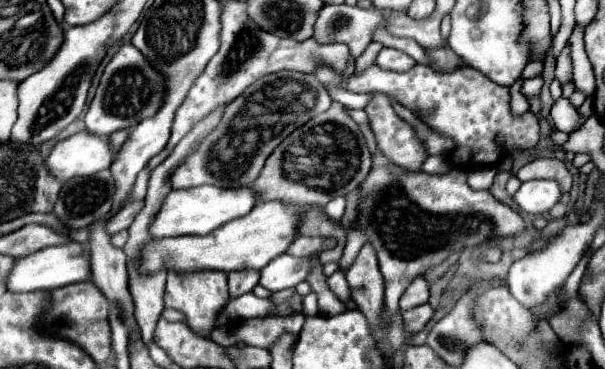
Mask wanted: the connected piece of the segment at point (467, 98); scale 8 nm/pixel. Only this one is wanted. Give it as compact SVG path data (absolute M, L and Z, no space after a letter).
M317 62L315 70L317 80L323 85L335 85L348 89L354 93L369 92L389 92L395 96L395 100L407 108L415 108L417 112L421 112L425 116L425 124L429 124L431 128L435 128L437 132L449 136L455 140L457 148L453 150L453 164L465 164L473 158L475 150L483 150L483 166L485 164L495 164L499 162L499 158L503 154L509 154L513 148L533 148L539 140L539 122L535 118L535 114L531 110L527 110L525 114L517 116L511 112L511 94L509 94L509 86L497 86L493 80L489 80L485 74L481 74L479 70L465 66L465 68L457 68L453 74L437 74L433 68L429 66L421 66L417 64L415 68L411 68L409 72L389 72L389 70L381 70L379 66L369 66L359 74L352 74L348 80L343 79L342 74L336 73L324 62Z

